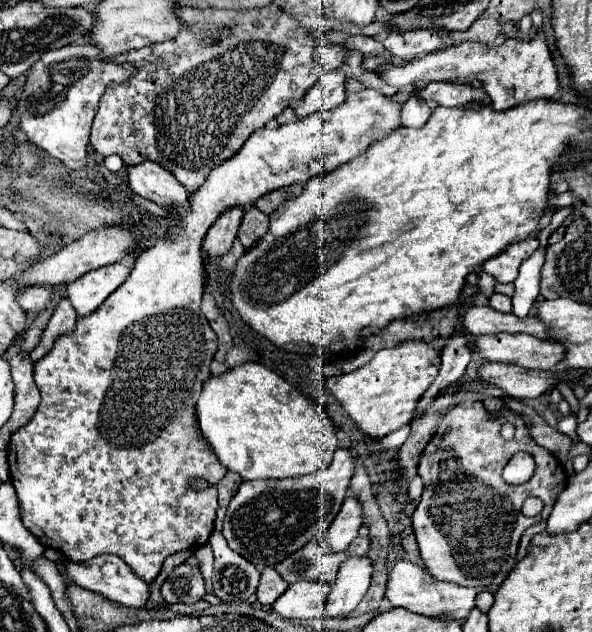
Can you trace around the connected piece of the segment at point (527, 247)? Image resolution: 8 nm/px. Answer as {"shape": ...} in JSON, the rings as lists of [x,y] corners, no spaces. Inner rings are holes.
{"shape":[[[532,237],[528,241],[520,241],[520,243],[512,243],[512,247],[506,247],[500,255],[488,259],[488,263],[484,263],[484,271],[490,273],[496,281],[500,283],[510,283],[518,277],[518,267],[520,263],[538,249],[538,239]]]}

